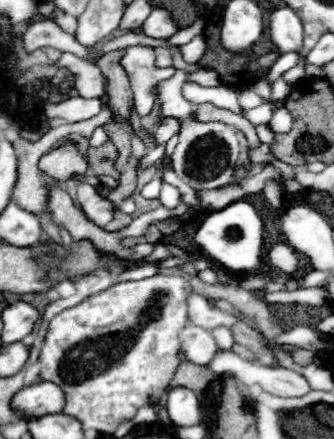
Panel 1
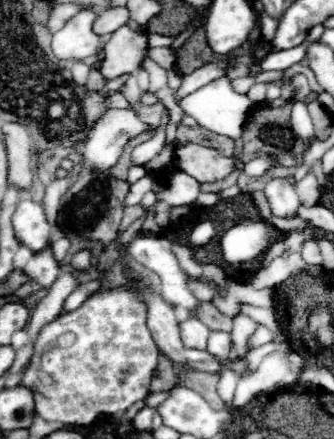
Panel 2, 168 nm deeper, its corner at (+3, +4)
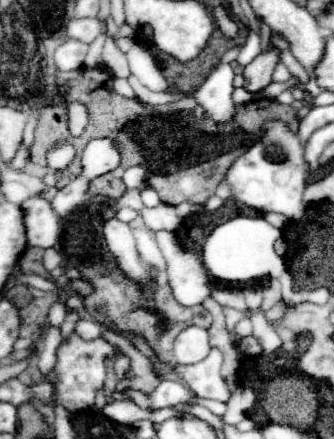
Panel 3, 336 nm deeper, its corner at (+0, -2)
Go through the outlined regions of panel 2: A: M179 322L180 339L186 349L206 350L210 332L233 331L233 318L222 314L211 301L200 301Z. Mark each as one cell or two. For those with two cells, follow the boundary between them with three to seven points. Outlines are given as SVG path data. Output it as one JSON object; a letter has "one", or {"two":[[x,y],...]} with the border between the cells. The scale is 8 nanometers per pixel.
{"A":{"two":[[187,316],[198,318],[211,331]]}}

